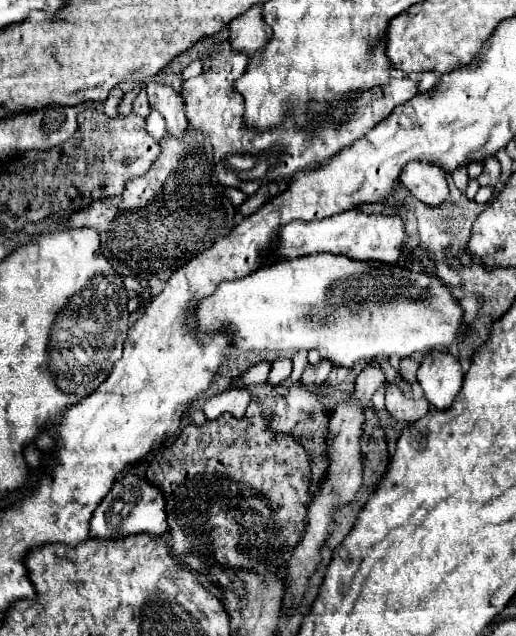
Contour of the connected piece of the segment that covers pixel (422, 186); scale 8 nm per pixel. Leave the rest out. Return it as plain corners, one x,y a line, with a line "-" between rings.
408,163
402,169
400,183
426,205
438,205
448,197
446,173
432,163

